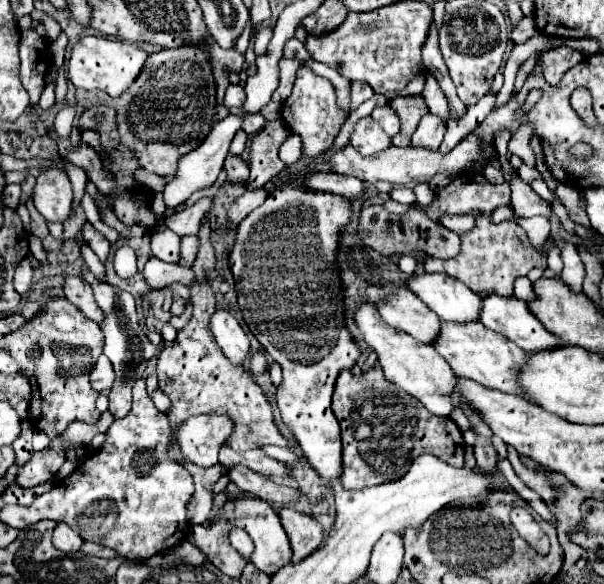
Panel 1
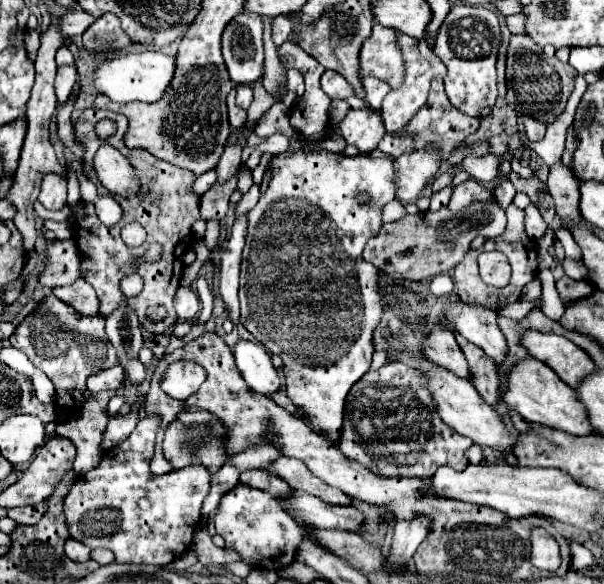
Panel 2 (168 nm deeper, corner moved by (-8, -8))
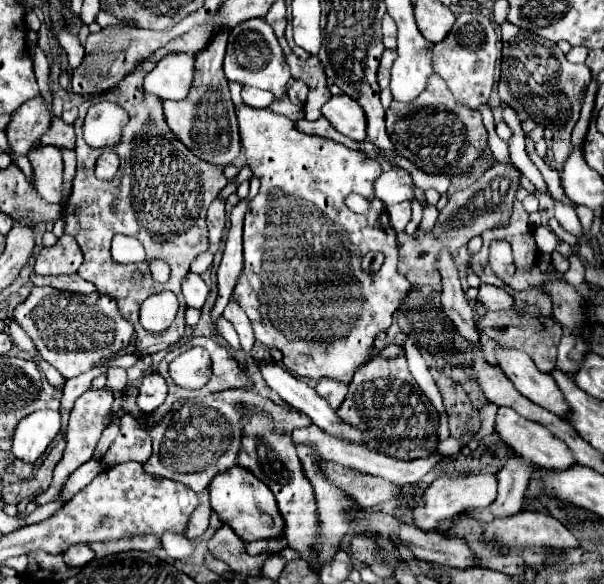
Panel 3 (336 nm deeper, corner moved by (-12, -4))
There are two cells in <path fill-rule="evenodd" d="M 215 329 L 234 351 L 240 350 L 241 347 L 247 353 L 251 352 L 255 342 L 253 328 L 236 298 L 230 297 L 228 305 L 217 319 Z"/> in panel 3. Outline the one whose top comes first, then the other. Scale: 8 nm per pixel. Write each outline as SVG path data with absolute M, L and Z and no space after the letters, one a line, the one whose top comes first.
M230 297L228 305L224 308L221 316L226 318L228 322L231 322L232 326L235 328L240 338L240 347L247 353L250 353L255 342L253 328L248 315L244 312L236 298Z
M220 316L217 319L215 329L217 333L222 336L224 340L226 340L227 344L229 344L231 348L234 349L234 351L240 350L240 338L231 322L228 322L226 318L223 318L223 316Z

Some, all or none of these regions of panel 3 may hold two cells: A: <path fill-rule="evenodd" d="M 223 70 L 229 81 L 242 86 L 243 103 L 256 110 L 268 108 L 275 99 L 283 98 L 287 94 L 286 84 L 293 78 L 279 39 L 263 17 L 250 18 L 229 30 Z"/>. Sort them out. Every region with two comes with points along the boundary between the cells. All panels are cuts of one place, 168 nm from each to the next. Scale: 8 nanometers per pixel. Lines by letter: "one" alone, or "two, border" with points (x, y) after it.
A: two, border (242, 87), (245, 85), (267, 89), (275, 98)

